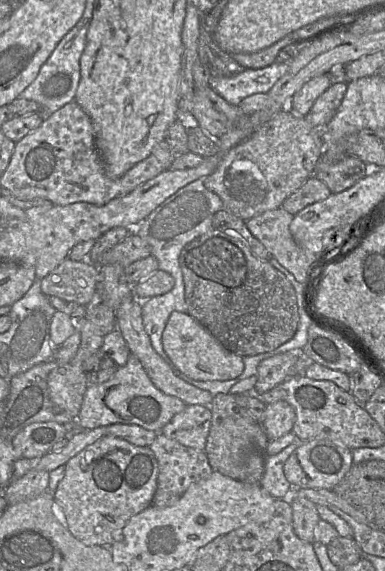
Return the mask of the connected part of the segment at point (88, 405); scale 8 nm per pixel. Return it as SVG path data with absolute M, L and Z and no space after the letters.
M130 354L126 364L117 367L108 381L88 385L77 417L77 424L83 430L108 427L112 424L130 424L161 433L161 429L171 418L183 411L185 407L186 404L179 398L166 395L157 389L138 358Z

